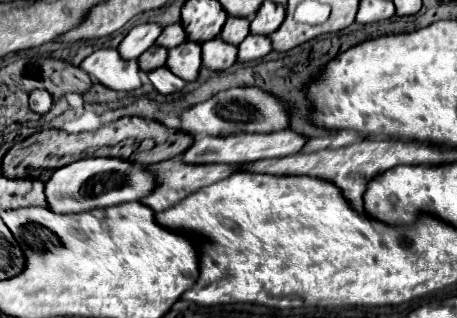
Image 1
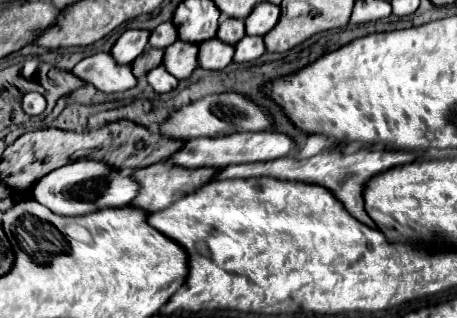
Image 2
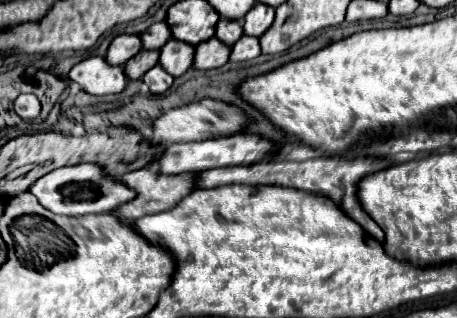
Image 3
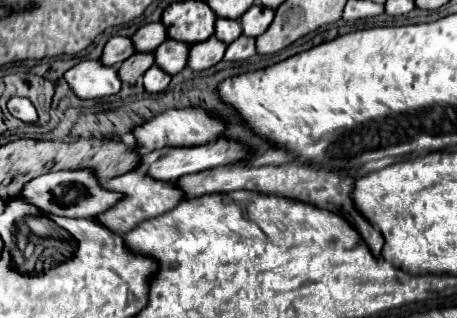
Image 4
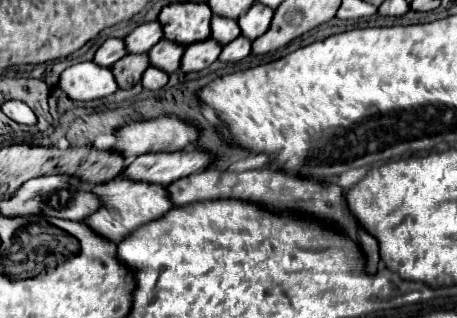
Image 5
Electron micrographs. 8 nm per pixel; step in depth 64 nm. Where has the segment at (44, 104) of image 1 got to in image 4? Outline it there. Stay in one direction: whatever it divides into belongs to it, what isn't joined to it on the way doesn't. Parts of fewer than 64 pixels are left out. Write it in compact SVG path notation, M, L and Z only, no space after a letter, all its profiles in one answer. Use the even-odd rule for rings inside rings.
M14 96L8 102L8 110L12 112L12 116L16 116L22 122L36 122L38 120L38 112L36 106L32 104L32 100L24 98L24 96Z

